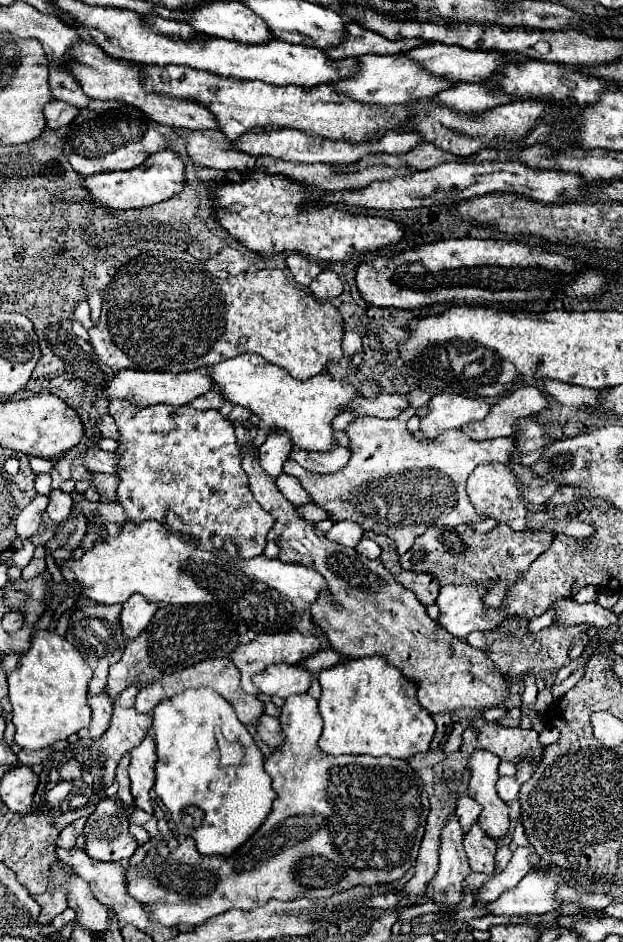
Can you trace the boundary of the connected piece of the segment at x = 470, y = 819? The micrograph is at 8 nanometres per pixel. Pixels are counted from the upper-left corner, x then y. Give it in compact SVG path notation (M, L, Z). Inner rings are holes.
M461 793L461 795L457 797L457 809L455 809L455 815L457 815L457 819L459 819L459 823L461 823L461 827L463 827L465 833L467 833L469 827L477 821L479 813L481 813L481 805L479 805L477 801L469 799L467 793Z

